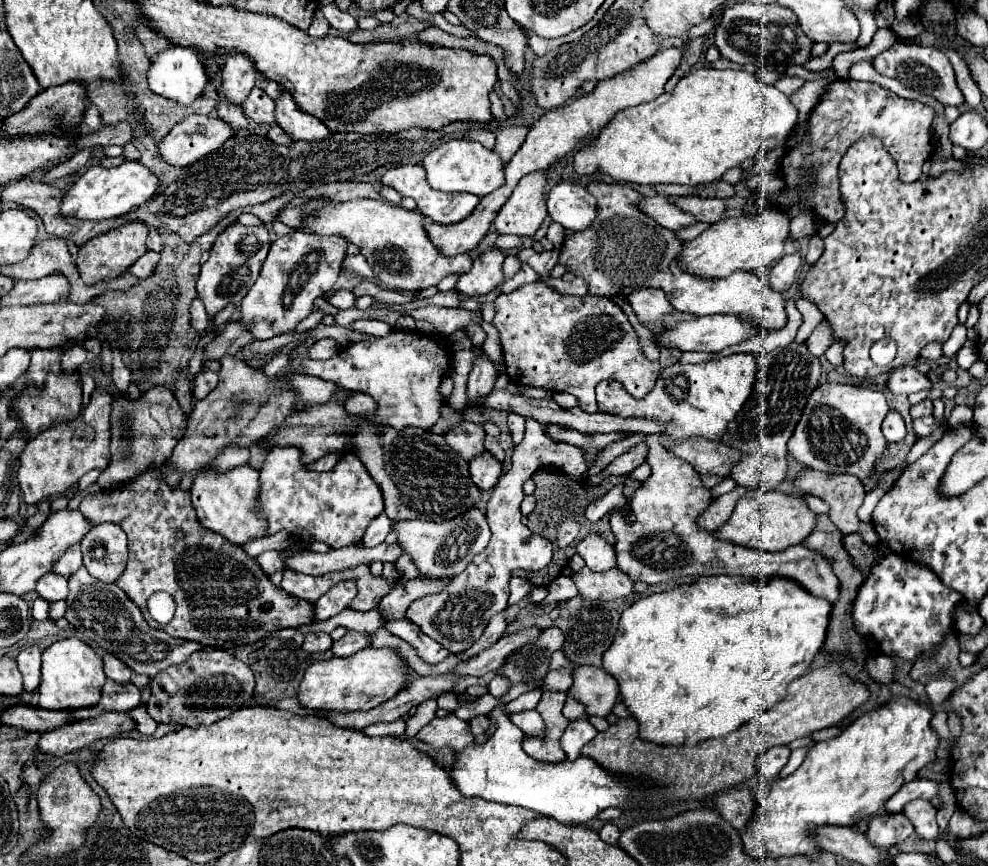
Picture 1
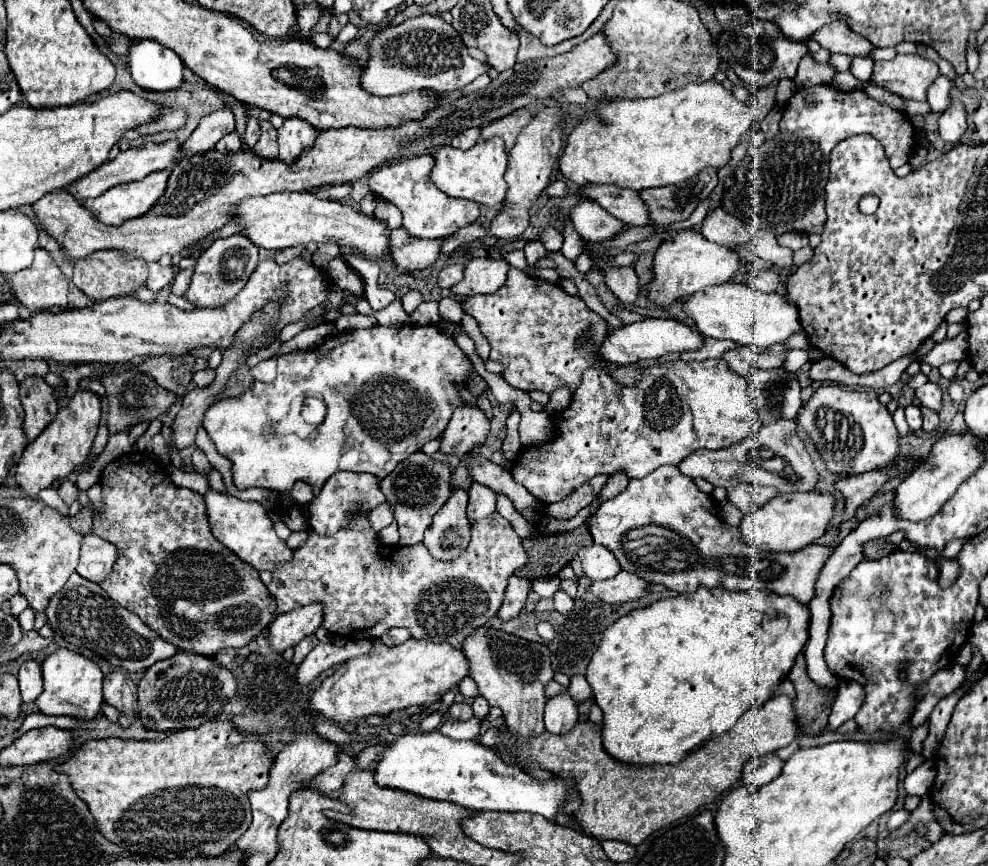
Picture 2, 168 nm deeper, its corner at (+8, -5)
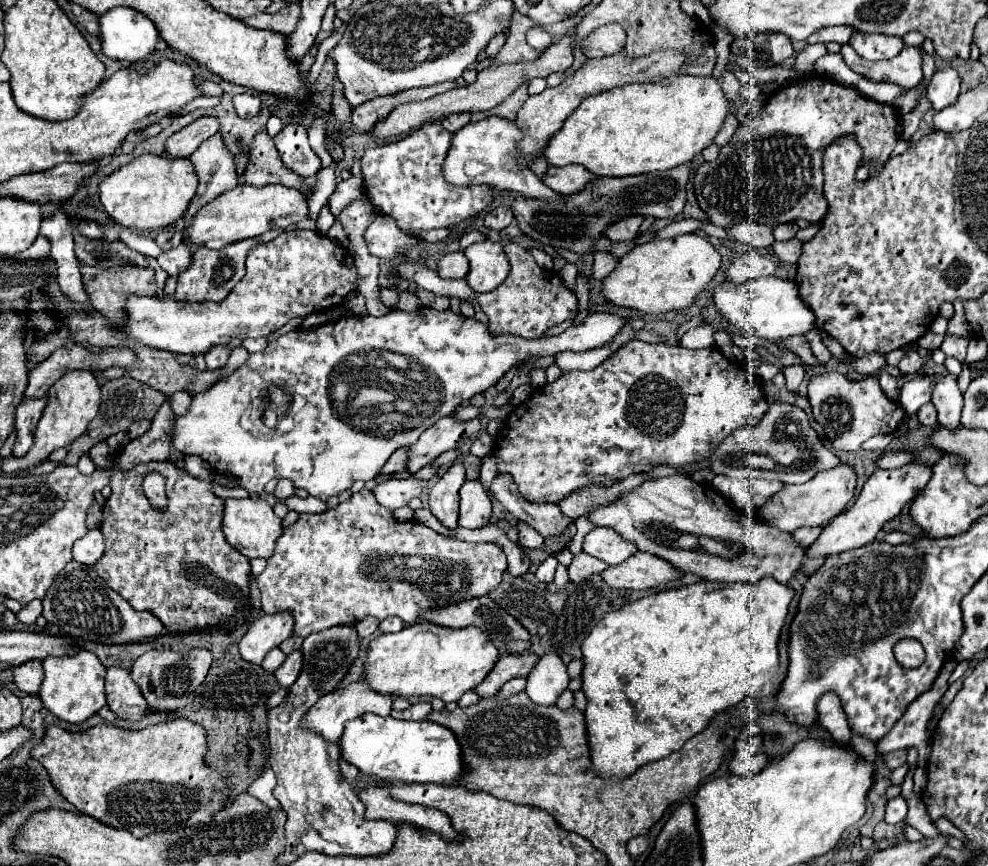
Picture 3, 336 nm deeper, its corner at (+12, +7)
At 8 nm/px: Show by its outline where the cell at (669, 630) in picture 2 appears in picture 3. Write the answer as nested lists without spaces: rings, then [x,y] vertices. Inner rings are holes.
[[[771,577],[751,585],[699,581],[643,597],[603,615],[581,643],[581,679],[587,695],[585,719],[595,771],[619,779],[619,775],[631,775],[639,765],[675,753],[689,737],[707,727],[719,711],[737,705],[773,681],[779,669],[779,639],[793,597],[793,587]]]

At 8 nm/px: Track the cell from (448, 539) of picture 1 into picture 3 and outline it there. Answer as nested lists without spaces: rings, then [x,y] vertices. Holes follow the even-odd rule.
[[[451,465],[429,493],[429,511],[441,525],[455,529],[459,521],[459,489],[465,483],[465,467]]]

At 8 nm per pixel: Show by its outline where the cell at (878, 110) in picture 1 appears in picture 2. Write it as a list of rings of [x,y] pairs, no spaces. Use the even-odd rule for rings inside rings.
[[[815,85],[797,89],[793,97],[789,99],[781,123],[779,133],[765,141],[759,147],[751,147],[745,157],[739,161],[733,185],[727,187],[721,195],[719,205],[729,215],[737,217],[745,225],[757,229],[757,231],[769,231],[773,235],[783,235],[787,231],[799,231],[799,233],[823,233],[825,227],[825,183],[829,179],[829,153],[831,149],[853,135],[867,133],[873,135],[885,149],[885,155],[891,163],[891,167],[905,165],[909,161],[911,149],[913,149],[913,125],[905,119],[903,113],[893,111],[885,105],[879,105],[877,101],[869,99],[865,91],[837,91],[831,85]]]

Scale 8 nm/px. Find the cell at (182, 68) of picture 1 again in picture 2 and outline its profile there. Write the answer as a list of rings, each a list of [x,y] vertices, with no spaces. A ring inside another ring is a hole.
[[[137,39],[129,47],[129,71],[133,81],[149,91],[177,89],[183,81],[183,61],[155,39]]]

